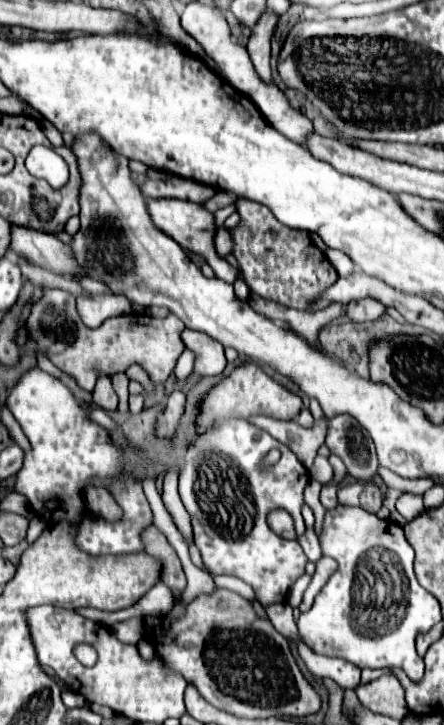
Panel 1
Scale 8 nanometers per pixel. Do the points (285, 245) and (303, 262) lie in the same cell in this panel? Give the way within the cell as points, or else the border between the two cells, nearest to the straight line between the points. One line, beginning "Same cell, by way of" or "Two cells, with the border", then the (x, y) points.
Same cell, by way of (293, 254)

